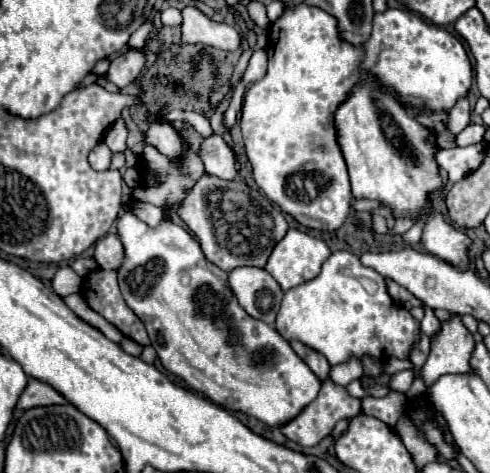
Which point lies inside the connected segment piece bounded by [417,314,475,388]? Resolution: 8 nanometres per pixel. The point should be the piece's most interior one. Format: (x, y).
(450, 353)

